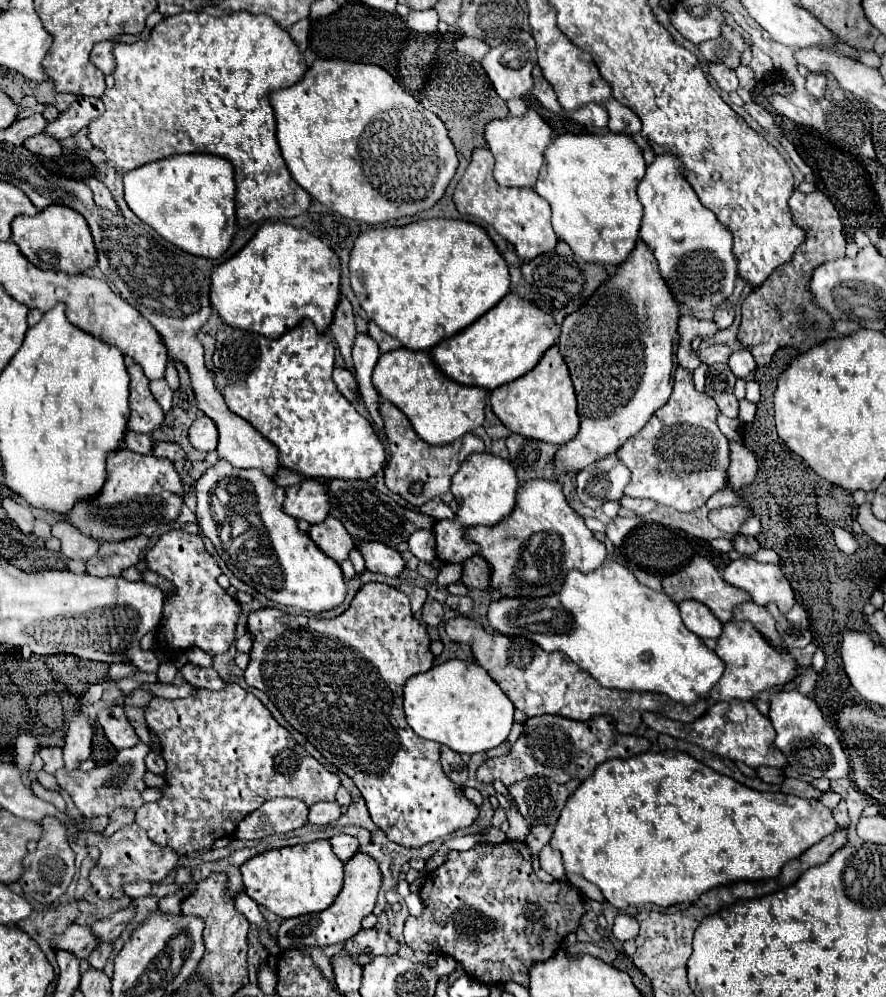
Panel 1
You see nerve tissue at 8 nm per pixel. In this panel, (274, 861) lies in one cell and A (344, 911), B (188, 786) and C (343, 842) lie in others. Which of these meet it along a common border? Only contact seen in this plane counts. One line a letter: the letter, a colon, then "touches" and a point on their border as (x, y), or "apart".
A: touches (328, 906)
B: apart
C: touches (334, 854)

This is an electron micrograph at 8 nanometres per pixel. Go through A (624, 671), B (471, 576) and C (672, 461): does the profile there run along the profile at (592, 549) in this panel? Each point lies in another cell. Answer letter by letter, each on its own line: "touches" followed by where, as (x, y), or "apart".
A: touches (560, 588)
B: touches (487, 568)
C: apart

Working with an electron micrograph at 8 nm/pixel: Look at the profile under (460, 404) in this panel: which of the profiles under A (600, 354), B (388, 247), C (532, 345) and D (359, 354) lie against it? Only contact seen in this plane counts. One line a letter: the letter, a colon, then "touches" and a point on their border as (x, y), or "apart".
A: apart
B: touches (414, 350)
C: touches (453, 379)
D: touches (371, 379)

